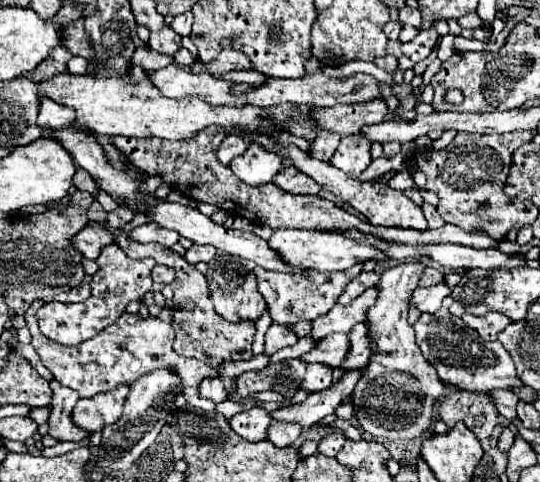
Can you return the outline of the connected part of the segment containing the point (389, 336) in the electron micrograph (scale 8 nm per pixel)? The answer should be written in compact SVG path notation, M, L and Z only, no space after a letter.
M401 262L401 264L395 264L389 270L385 270L381 274L381 282L377 284L379 296L377 296L375 304L371 306L371 310L367 310L365 324L369 326L369 336L375 346L375 352L371 354L367 366L363 368L355 390L351 392L351 402L355 406L353 410L355 410L355 418L359 422L359 428L369 432L373 438L405 440L405 438L421 436L429 428L429 424L433 420L433 406L443 396L443 390L445 390L445 384L435 374L435 368L423 358L423 354L419 354L419 346L415 344L411 324L407 322L409 298L419 284L423 268L425 266L421 262Z

